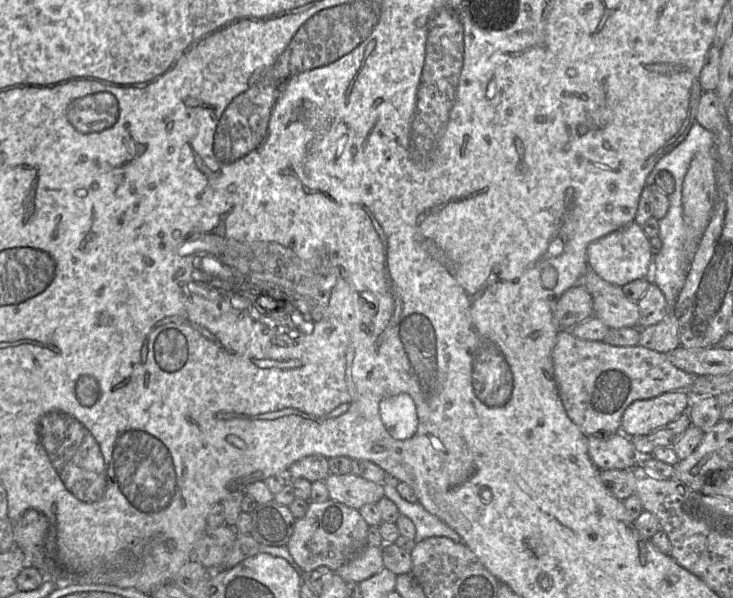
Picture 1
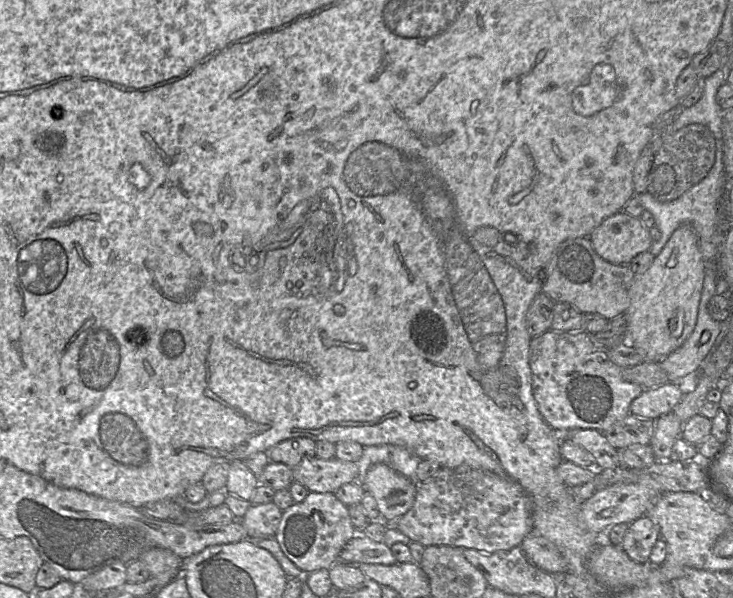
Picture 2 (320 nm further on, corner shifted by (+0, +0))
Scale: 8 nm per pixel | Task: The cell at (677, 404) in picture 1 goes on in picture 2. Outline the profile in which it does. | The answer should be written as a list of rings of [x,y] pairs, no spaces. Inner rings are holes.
[[[667,382],[644,389],[630,405],[630,413],[643,419],[656,420],[673,411],[684,395],[683,383]]]

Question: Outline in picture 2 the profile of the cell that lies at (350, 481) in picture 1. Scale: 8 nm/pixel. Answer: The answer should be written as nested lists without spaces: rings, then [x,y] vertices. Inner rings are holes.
[[[317,456],[304,458],[292,468],[293,480],[309,491],[335,493],[343,484],[358,480],[356,463],[334,457],[329,460]]]

